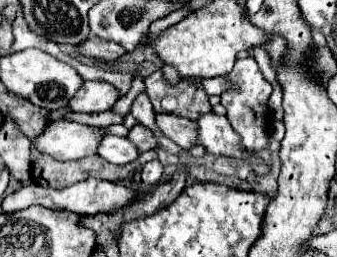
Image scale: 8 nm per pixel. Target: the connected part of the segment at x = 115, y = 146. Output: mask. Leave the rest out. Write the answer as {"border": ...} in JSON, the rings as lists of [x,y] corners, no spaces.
{"border":[[[107,133],[101,139],[97,153],[113,165],[125,165],[139,155],[137,149],[133,147],[133,143],[129,143],[125,137],[117,137],[117,135],[111,135],[111,133]]]}

